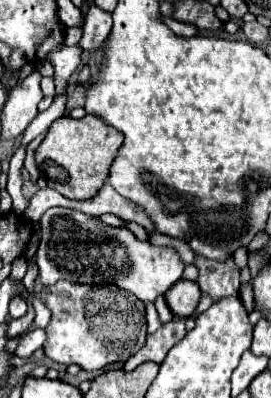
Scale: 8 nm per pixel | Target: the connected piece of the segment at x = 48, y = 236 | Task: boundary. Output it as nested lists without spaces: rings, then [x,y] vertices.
[[[49,208],[41,220],[41,244],[35,256],[39,268],[39,280],[49,286],[59,280],[79,282],[79,284],[115,284],[119,288],[129,290],[141,302],[155,302],[157,296],[165,294],[177,280],[183,276],[183,262],[173,248],[159,248],[149,242],[137,240],[137,236],[127,228],[113,228],[103,224],[99,218],[91,218],[83,212],[69,208]]]

